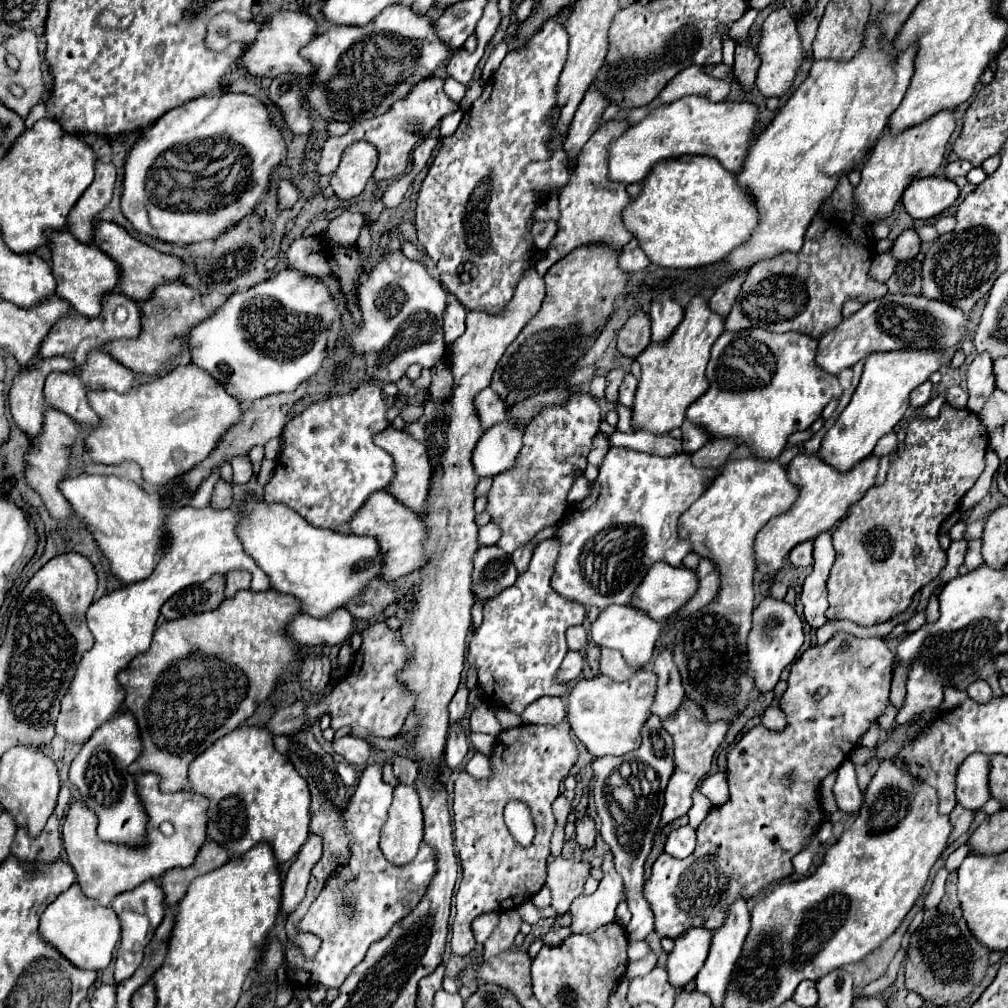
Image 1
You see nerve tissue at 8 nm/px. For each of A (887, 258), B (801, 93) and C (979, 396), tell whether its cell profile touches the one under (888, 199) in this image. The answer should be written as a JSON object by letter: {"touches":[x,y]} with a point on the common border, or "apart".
{"A":"apart","B":{"touches":[867,155]},"C":"apart"}

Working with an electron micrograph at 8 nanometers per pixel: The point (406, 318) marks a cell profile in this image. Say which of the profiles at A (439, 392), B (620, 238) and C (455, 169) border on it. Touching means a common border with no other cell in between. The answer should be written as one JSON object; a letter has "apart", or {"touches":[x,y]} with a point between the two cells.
{"A":{"touches":[437,361]},"B":"apart","C":{"touches":[442,285]}}

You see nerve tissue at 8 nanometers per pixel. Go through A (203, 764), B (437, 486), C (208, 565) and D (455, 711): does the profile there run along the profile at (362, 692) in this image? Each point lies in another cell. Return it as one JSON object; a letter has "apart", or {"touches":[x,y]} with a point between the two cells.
{"A":{"touches":[268,729]},"B":{"touches":[404,668]},"C":"apart","D":"apart"}

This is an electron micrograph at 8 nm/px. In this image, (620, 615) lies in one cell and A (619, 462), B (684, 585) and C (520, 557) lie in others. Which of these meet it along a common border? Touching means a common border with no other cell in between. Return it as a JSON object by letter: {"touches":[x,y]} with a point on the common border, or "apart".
{"A":{"touches":[615,604]},"B":{"touches":[646,613]},"C":"apart"}

